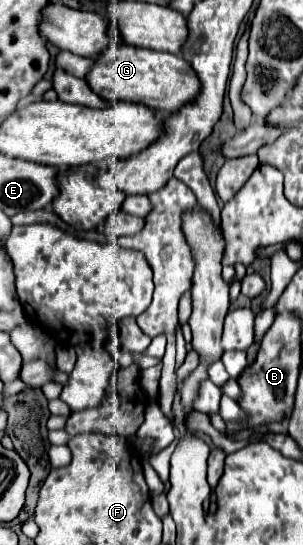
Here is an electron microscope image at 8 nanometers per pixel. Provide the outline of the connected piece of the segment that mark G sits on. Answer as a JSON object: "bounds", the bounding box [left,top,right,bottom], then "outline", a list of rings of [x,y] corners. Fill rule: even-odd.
{"bounds":[87,44,199,114],"outline":[[[113,44],[99,54],[87,76],[87,84],[105,100],[143,102],[169,114],[179,112],[183,104],[191,104],[191,100],[199,96],[199,78],[195,76],[191,64],[183,60],[183,56],[137,48],[131,44]]]}

